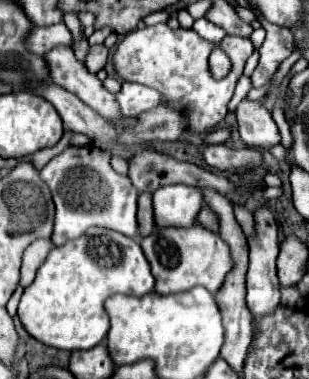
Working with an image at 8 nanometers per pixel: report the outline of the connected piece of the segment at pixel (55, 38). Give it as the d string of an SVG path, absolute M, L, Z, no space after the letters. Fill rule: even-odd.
M56 23L56 25L50 25L50 27L32 27L28 37L24 39L24 47L26 47L26 51L42 57L54 45L58 45L58 43L70 45L70 41L72 41L72 37L70 37L66 25Z

